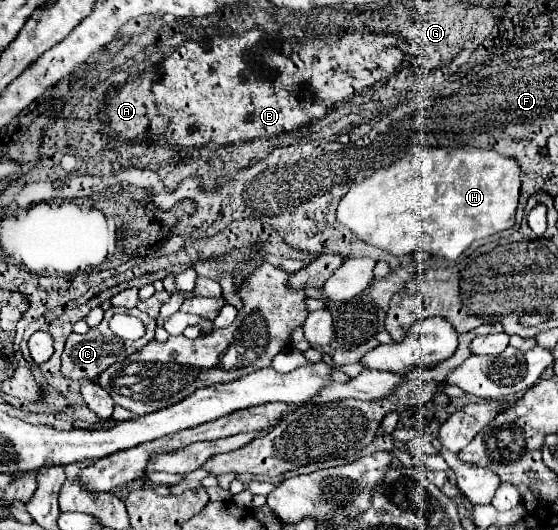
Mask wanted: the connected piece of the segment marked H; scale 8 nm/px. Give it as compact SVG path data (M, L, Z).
M421 144L411 146L407 156L399 158L395 164L373 172L361 182L353 182L349 192L341 198L337 220L361 240L397 256L427 250L429 254L443 256L445 260L457 260L475 240L503 232L515 224L519 188L519 164L511 156L471 146L433 148Z

